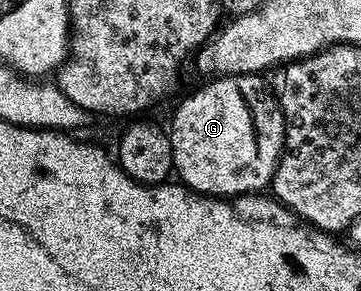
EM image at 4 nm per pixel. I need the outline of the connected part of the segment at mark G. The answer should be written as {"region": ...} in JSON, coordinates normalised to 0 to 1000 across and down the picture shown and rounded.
{"region":[[[629,254],[623,261],[596,265],[573,296],[560,296],[551,309],[537,309],[493,368],[482,378],[482,395],[471,405],[471,433],[465,430],[465,457],[471,464],[471,491],[476,495],[476,550],[490,608],[499,615],[501,636],[515,639],[524,653],[540,653],[546,667],[576,667],[584,680],[662,680],[670,667],[709,667],[734,656],[740,643],[756,629],[759,595],[770,574],[770,553],[781,543],[787,512],[784,491],[770,488],[715,488],[715,443],[759,447],[784,430],[787,409],[781,375],[770,368],[770,344],[759,333],[759,313],[745,278],[734,282],[726,254]]]}

